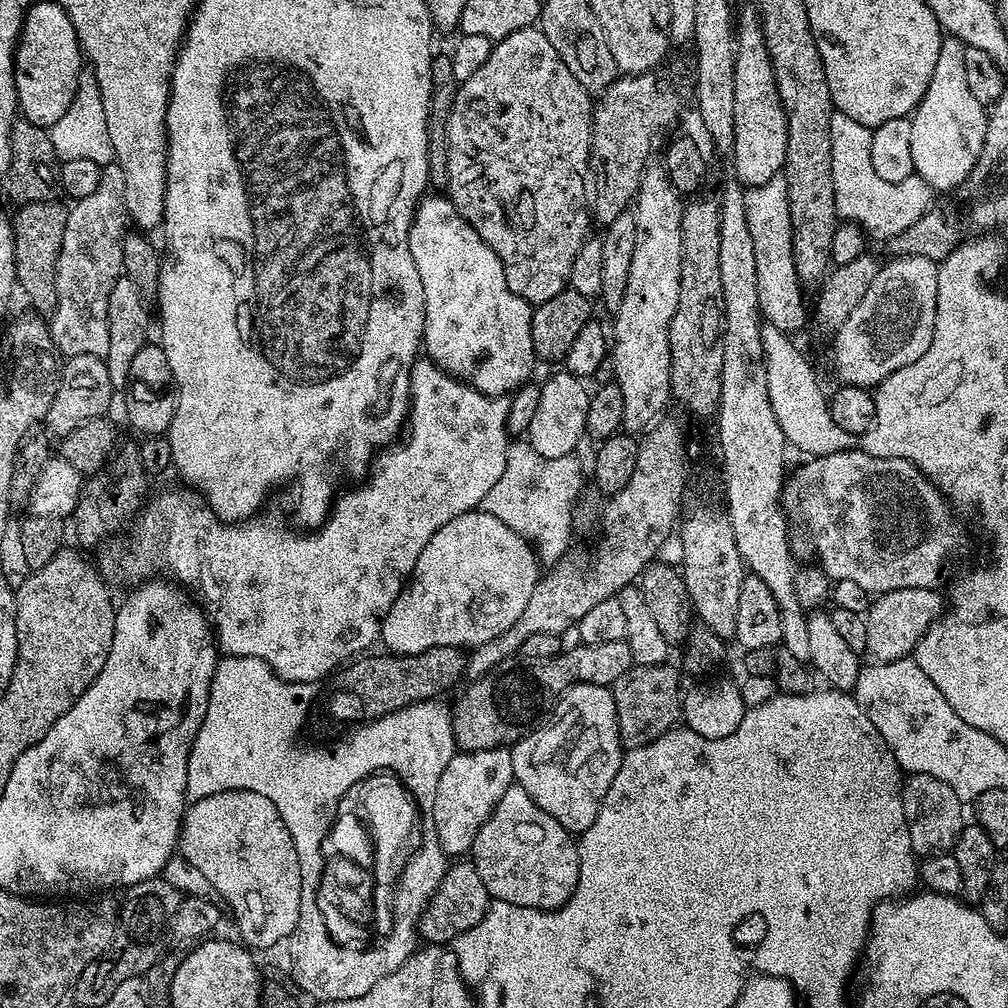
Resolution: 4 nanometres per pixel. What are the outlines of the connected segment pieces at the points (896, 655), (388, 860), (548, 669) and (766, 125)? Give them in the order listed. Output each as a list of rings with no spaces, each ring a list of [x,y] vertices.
[[[907,588],[879,593],[869,603],[866,613],[867,655],[876,662],[911,657],[928,627],[935,624],[945,611],[945,597],[943,600],[938,593],[936,588]]]
[[[373,774],[363,781],[363,788],[364,797],[359,798],[358,804],[363,821],[372,835],[373,864],[370,871],[377,885],[392,886],[400,879],[412,853],[420,847],[421,813],[417,810],[415,798],[398,776]]]
[[[625,639],[618,642],[602,642],[601,644],[586,644],[575,646],[569,650],[561,651],[560,655],[552,656],[548,660],[530,660],[519,662],[509,658],[496,665],[484,676],[477,676],[471,681],[472,685],[465,690],[457,702],[456,708],[451,709],[452,729],[459,751],[473,752],[474,750],[488,750],[490,748],[508,748],[521,740],[523,736],[533,727],[537,719],[536,711],[549,702],[555,701],[565,688],[578,684],[598,684],[611,686],[616,683],[622,674],[626,674],[633,667],[630,646]]]
[[[749,6],[741,12],[739,9],[738,23],[734,28],[734,43],[734,150],[730,163],[736,171],[733,172],[735,179],[741,185],[757,188],[783,173],[788,127],[755,7]]]

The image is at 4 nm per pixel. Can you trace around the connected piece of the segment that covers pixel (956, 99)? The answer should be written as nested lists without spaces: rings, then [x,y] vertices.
[[[952,38],[941,43],[938,62],[934,62],[934,74],[926,94],[910,119],[910,158],[915,175],[925,180],[933,190],[959,189],[980,157],[986,138],[989,113],[985,105],[974,98],[966,80],[964,65],[965,45]]]

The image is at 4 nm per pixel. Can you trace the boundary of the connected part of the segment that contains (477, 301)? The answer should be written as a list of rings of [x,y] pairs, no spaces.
[[[431,194],[425,195],[420,203],[417,204],[416,212],[412,215],[412,225],[408,231],[410,258],[414,258],[414,266],[418,266],[418,278],[422,278],[422,290],[424,291],[423,351],[426,353],[427,359],[437,364],[443,372],[449,372],[456,379],[471,384],[472,387],[478,389],[482,394],[487,396],[508,396],[523,384],[527,384],[533,379],[532,371],[535,370],[536,364],[538,365],[538,357],[534,350],[534,342],[532,341],[533,305],[528,304],[522,298],[518,298],[518,294],[514,294],[510,290],[510,286],[506,286],[504,267],[498,258],[498,254],[494,254],[494,250],[490,250],[490,246],[486,246],[484,239],[469,226],[466,218],[460,216],[459,210],[452,205],[451,199],[444,194],[432,195],[436,196],[431,196]]]

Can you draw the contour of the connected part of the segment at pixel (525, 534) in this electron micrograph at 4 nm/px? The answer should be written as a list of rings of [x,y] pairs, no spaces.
[[[512,442],[506,454],[506,470],[486,494],[483,511],[494,514],[510,530],[514,530],[536,549],[544,566],[557,564],[569,555],[568,543],[572,540],[572,511],[580,496],[580,487],[586,480],[586,468],[576,461],[575,455],[562,458],[542,458],[527,442]]]

